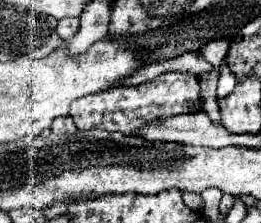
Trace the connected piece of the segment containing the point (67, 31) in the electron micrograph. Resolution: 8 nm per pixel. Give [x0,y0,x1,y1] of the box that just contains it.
[57,18,79,38]

